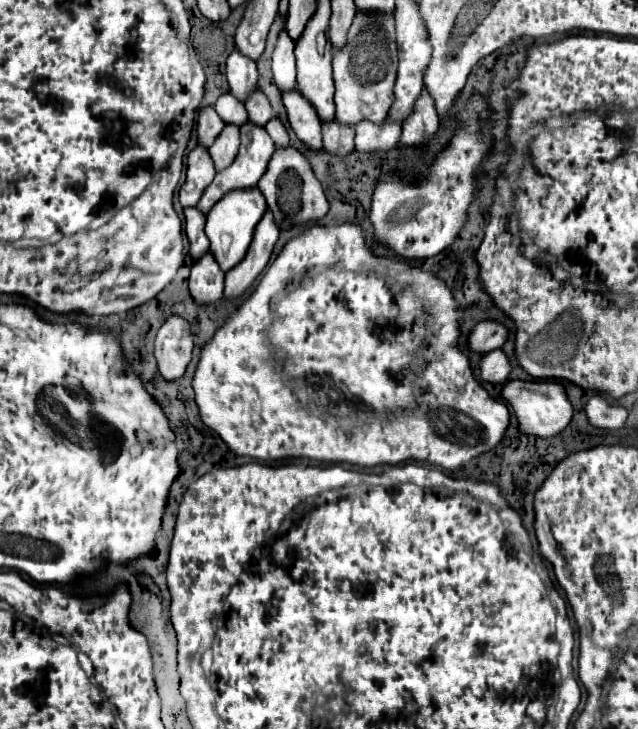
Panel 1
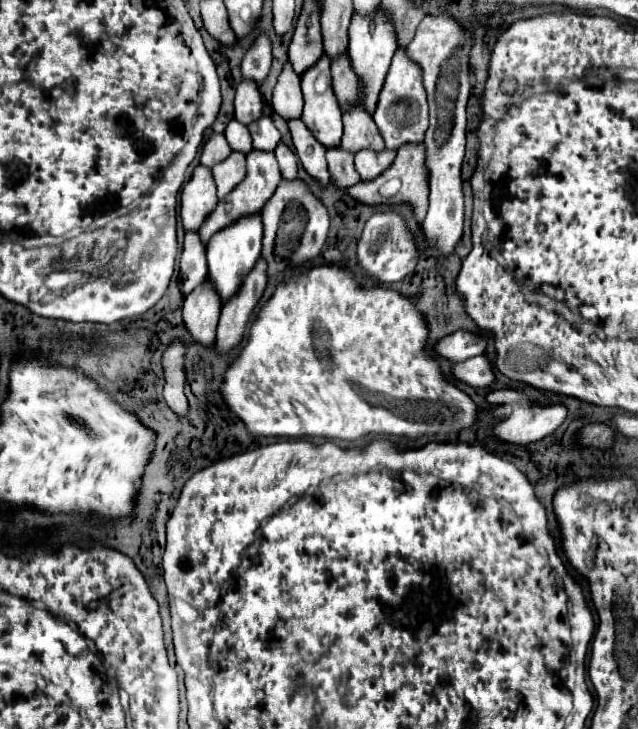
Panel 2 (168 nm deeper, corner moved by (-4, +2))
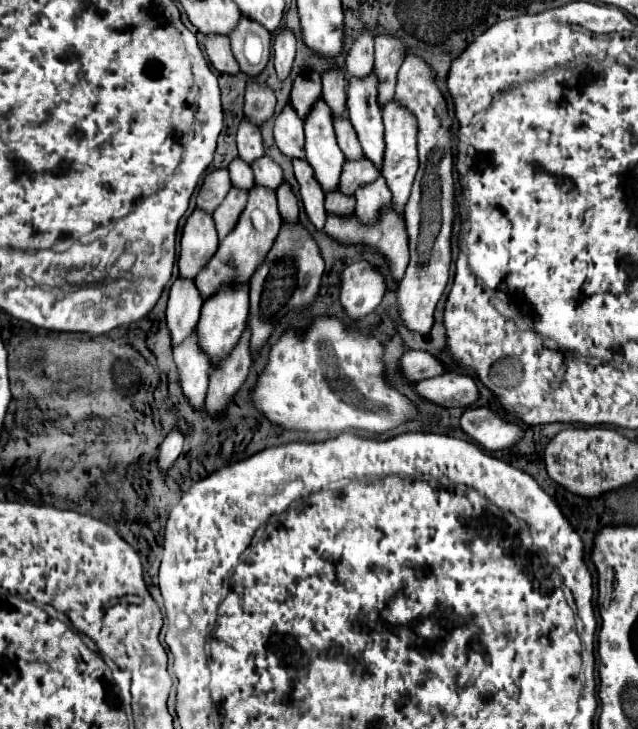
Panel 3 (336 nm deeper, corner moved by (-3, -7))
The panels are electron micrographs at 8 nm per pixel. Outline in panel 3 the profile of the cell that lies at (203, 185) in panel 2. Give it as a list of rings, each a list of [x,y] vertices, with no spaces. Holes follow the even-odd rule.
[[[197,207],[189,215],[183,227],[181,253],[179,253],[181,275],[195,277],[195,273],[199,273],[199,269],[207,263],[207,259],[211,259],[217,245],[219,245],[219,237],[217,237],[213,215]]]

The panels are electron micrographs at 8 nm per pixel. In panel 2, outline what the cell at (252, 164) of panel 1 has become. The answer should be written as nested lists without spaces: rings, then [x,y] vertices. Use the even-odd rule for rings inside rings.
[[[252,150],[248,156],[246,156],[246,162],[248,162],[248,174],[246,178],[224,198],[218,202],[216,210],[206,218],[206,222],[202,224],[200,228],[200,240],[204,244],[208,244],[208,240],[224,230],[228,224],[234,224],[236,220],[240,218],[248,218],[248,216],[256,216],[262,212],[264,204],[274,196],[276,188],[278,188],[278,182],[282,180],[280,176],[280,170],[278,170],[278,164],[276,164],[276,156],[272,152],[260,152],[260,150]]]

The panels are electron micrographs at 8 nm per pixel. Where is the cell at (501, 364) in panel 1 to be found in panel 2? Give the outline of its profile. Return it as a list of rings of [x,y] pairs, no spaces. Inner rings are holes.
[[[474,356],[470,360],[454,364],[452,376],[472,388],[486,388],[494,382],[494,370],[486,356]]]

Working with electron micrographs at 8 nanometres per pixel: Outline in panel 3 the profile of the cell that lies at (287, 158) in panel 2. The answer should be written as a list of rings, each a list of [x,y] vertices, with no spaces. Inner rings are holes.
[[[283,181],[279,185],[277,193],[277,201],[279,201],[279,213],[285,221],[297,221],[297,213],[299,213],[299,201],[291,189],[291,185],[287,181]]]

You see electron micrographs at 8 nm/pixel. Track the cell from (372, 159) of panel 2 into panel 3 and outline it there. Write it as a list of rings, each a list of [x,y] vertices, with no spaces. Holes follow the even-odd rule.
[[[377,177],[373,183],[361,185],[355,191],[355,199],[357,199],[357,209],[355,209],[357,217],[361,221],[375,221],[379,209],[389,203],[391,191],[387,189],[387,181],[383,177]]]

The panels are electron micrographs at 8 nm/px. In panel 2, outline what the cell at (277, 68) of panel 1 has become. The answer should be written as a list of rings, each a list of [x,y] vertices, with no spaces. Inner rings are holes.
[[[290,64],[284,66],[278,84],[274,88],[272,108],[278,116],[282,116],[286,122],[296,120],[302,116],[302,92],[300,92],[300,78],[292,70]]]

